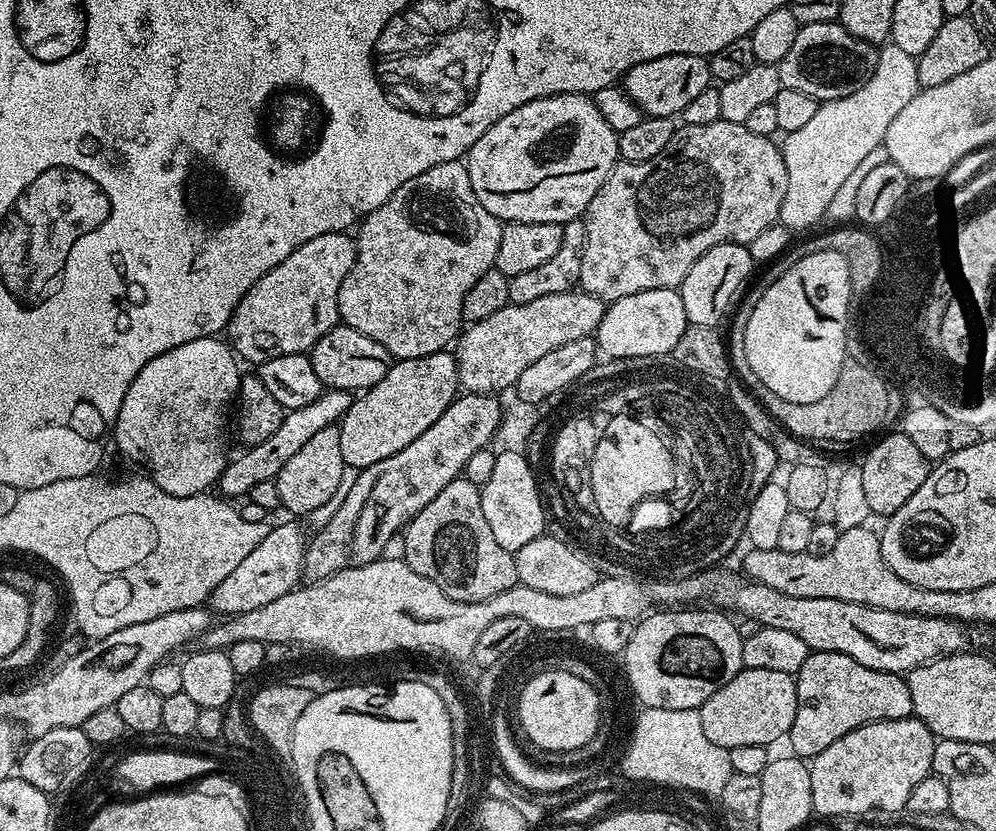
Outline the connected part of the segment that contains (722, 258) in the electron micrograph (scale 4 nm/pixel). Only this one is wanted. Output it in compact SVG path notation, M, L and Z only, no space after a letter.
M723 244L714 246L714 250L706 250L706 254L690 266L690 274L686 274L678 289L689 325L720 328L723 320L725 323L735 313L740 301L745 299L747 292L744 291L748 288L752 267L752 249L743 244Z

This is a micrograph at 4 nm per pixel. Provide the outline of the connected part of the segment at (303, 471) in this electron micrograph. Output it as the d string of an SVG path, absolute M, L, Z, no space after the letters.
M339 427L318 430L318 434L314 434L314 438L310 438L310 442L306 442L306 446L302 446L302 450L298 450L298 454L294 454L294 458L290 458L290 462L286 462L276 475L276 489L283 511L297 512L304 518L319 507L331 505L332 495L336 491L339 493L345 483L344 472L346 465L342 458Z

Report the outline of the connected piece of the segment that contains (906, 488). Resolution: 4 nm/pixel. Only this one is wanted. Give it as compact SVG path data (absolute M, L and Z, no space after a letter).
M893 430L889 436L881 435L876 445L868 452L868 457L859 465L862 470L862 487L866 493L869 513L876 512L881 518L887 518L910 502L914 490L926 482L930 471L929 457L899 430Z

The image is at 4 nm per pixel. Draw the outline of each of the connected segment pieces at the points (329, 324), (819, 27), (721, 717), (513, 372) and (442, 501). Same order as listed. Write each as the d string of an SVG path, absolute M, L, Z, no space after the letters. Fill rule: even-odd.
M343 231L310 238L310 242L298 246L298 250L294 250L281 264L262 274L262 278L250 286L248 293L233 310L226 329L230 347L241 361L249 360L253 366L259 366L270 358L307 353L331 328L337 327L340 320L338 290L356 261L356 242L348 235L347 231Z
M814 22L801 24L794 46L786 53L780 63L780 86L790 90L802 90L815 100L829 101L844 98L858 90L874 74L878 66L877 45L862 38L854 38L838 22Z
M741 668L740 672L726 682L714 693L711 698L698 709L702 730L714 746L722 746L730 749L734 746L772 746L775 740L783 741L792 729L794 714L796 713L796 682L791 672L782 670L754 670L753 668Z
M573 290L562 294L546 294L546 298L537 298L535 302L525 304L508 303L505 308L498 310L498 314L490 314L490 318L482 318L482 322L467 325L454 348L460 388L465 393L481 394L500 394L503 388L511 389L518 378L522 378L526 366L538 362L538 358L550 354L550 350L558 350L558 346L566 346L568 342L578 342L578 338L592 336L602 322L605 307L605 301L599 300L594 294Z
M451 480L442 494L434 498L434 502L427 504L413 520L408 521L402 532L402 540L403 536L402 559L410 566L410 570L414 570L414 574L422 574L422 578L428 578L428 574L436 574L436 560L440 560L438 568L442 568L444 564L462 564L464 568L468 568L464 588L458 588L454 580L446 580L448 566L444 566L442 584L440 578L436 581L430 578L430 582L438 582L438 586L442 586L442 594L450 598L456 600L460 596L472 596L472 602L482 602L486 598L494 598L494 594L502 594L502 590L510 590L510 586L518 583L515 555L498 546L490 525L486 523L486 514L482 514L480 488L470 480ZM446 552L450 552L450 558L446 558ZM458 590L466 590L466 594Z

